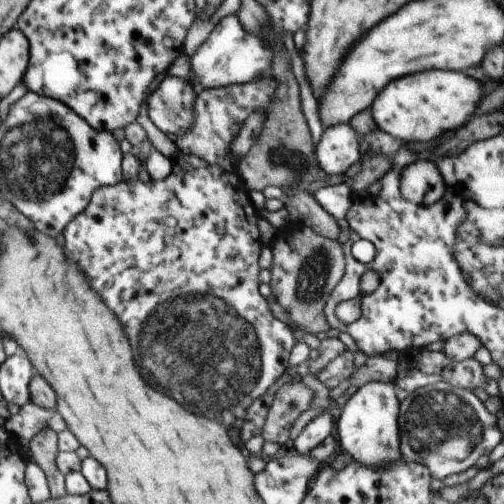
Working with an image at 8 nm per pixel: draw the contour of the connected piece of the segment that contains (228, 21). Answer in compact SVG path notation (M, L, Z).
M228 15L215 25L212 32L190 57L190 84L197 90L230 87L251 80L272 76L273 52L261 37L248 32L237 15Z

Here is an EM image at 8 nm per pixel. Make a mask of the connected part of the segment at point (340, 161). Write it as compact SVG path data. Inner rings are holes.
M349 123L324 128L323 131L315 147L318 164L328 176L340 178L352 164L362 160L359 135Z

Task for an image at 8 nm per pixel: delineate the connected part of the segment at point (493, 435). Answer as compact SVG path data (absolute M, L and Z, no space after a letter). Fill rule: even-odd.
M444 381L437 382L408 393L400 401L399 429L401 458L424 465L433 479L444 479L450 474L464 472L476 464L482 454L489 455L502 442L503 432L497 424L497 416L484 407L484 399L478 393L455 387Z

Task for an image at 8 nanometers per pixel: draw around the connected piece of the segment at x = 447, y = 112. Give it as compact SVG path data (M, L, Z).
M430 70L394 80L380 91L370 109L377 127L395 139L405 144L430 142L471 119L482 94L481 83L462 72Z

